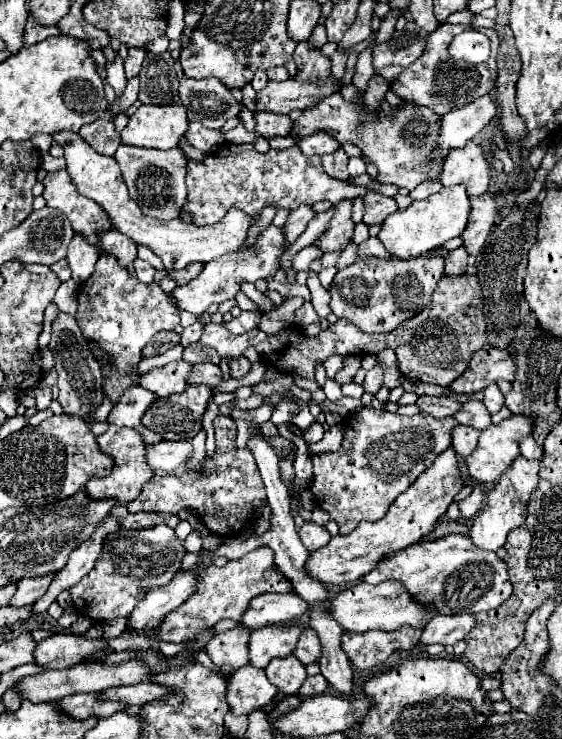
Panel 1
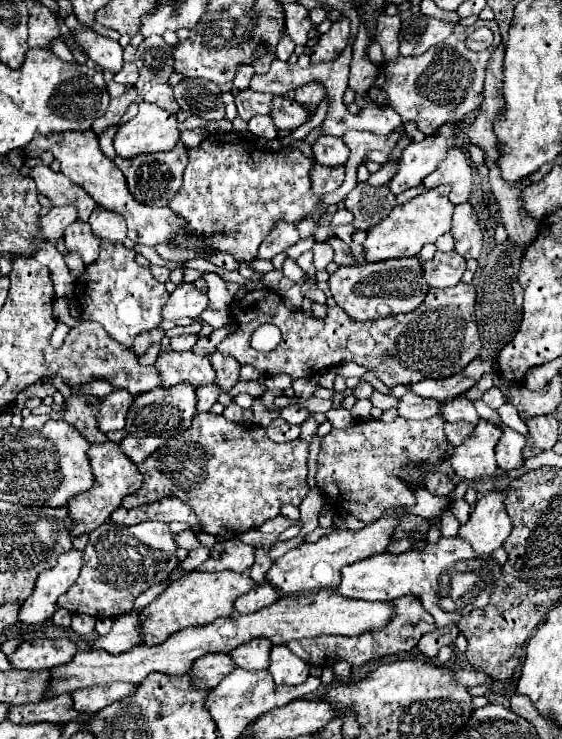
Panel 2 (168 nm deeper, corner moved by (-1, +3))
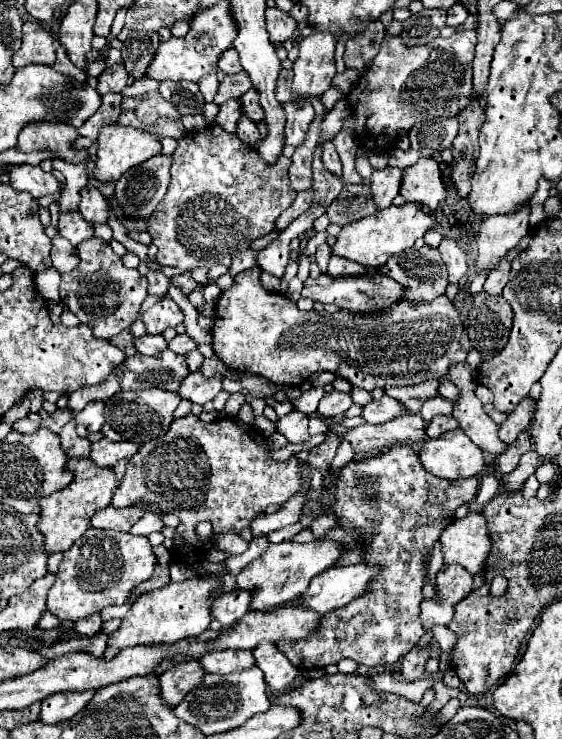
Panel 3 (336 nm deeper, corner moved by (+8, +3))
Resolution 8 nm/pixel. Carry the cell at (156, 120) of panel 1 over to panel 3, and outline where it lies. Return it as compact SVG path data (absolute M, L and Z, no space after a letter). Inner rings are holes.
M120 122L104 124L104 128L100 130L100 136L98 136L98 162L96 162L96 168L94 168L94 176L100 182L118 180L128 168L148 160L150 156L156 156L160 150L162 150L160 138L156 134L150 134L148 130L124 126Z

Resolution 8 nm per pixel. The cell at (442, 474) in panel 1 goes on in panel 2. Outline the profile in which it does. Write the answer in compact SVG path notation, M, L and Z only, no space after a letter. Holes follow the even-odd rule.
M393 514L391 518L381 518L381 520L375 520L373 524L369 524L367 528L363 530L333 530L331 534L325 534L321 536L315 544L301 544L293 550L289 550L285 556L277 558L273 562L273 566L269 568L265 580L271 582L281 594L297 594L297 592L311 592L311 590L323 590L323 588L337 588L339 582L341 582L341 568L347 566L347 564L353 564L353 562L359 562L367 556L373 556L373 554L379 554L379 552L385 552L385 548L389 546L389 540L391 540L391 532L393 528L397 526L397 516L401 514Z

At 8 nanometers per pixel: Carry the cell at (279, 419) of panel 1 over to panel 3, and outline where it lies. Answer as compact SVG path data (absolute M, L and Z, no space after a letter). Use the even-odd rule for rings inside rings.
M292 410L290 414L278 418L278 432L286 436L288 442L308 442L310 436L308 436L308 418L298 412L298 410Z

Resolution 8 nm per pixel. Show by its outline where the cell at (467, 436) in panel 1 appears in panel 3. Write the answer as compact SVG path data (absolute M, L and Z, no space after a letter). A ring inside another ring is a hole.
M436 416L428 426L426 426L426 434L428 438L440 438L444 432L456 430L456 418L454 416Z

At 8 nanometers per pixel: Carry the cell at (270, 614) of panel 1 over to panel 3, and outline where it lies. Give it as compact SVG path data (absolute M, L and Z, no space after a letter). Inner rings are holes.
M248 590L226 592L214 600L212 616L222 626L232 626L246 614L246 610L250 610L250 602L252 602L252 592Z

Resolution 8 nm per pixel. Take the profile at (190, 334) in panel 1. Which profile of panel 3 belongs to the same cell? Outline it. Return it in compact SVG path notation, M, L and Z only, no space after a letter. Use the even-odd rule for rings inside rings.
M146 334L146 336L136 338L136 350L140 354L156 356L156 354L160 354L166 348L168 348L168 342L166 342L166 338L162 334L156 334L156 336L154 334Z

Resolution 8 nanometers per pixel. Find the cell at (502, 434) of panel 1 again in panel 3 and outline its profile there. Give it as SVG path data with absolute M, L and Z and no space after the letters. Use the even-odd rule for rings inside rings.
M462 428L446 432L436 440L426 440L418 456L428 472L446 480L478 476L484 470L482 450L472 444Z

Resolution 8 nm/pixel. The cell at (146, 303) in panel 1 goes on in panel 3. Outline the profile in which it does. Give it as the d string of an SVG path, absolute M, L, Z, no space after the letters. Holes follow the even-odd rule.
M96 236L78 244L76 252L80 264L72 272L62 276L62 304L68 306L82 324L90 324L96 338L110 340L138 320L140 306L148 296L146 278L136 268L126 268L122 258L110 248L110 244Z

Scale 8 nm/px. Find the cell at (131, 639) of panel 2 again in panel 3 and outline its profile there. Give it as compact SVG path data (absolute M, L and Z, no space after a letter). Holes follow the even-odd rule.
M98 632L94 636L62 640L56 646L42 648L40 654L46 656L46 658L54 658L54 656L62 656L62 654L68 654L68 652L90 652L92 656L102 658L104 652L106 652L106 642L108 642L108 634L106 632Z

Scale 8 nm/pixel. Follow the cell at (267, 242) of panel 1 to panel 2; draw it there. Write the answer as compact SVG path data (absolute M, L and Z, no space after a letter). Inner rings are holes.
M193 284L177 286L169 298L169 304L163 308L163 320L177 320L177 318L197 318L207 308L207 296L199 292Z

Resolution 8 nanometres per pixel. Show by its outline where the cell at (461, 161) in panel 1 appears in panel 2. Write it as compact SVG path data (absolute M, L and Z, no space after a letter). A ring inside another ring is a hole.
M451 148L445 160L441 160L441 164L429 176L425 176L423 182L425 188L437 188L443 184L451 186L449 200L453 204L463 204L469 200L469 190L473 184L473 168L469 166L465 152L461 148Z

